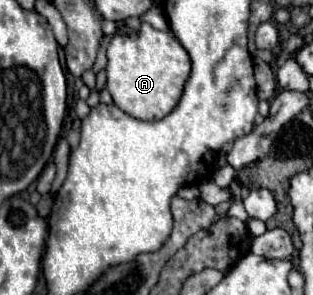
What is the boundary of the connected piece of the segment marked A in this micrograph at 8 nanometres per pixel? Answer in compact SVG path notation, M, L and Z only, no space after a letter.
M143 23L135 33L115 35L107 47L107 91L117 107L137 119L163 119L179 101L191 73L191 59L171 35Z

